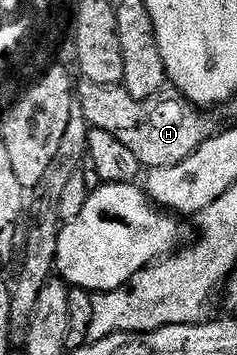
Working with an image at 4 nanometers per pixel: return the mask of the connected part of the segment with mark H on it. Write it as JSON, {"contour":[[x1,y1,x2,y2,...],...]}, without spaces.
{"contour":[[82,80,77,85,76,97,81,101,84,118,93,130,104,130,104,134,112,134,136,154,143,169,171,168,184,162,196,150,209,140,212,135,210,120,201,116,199,109,185,99,137,100,128,94,125,88,105,88,90,80]]}

